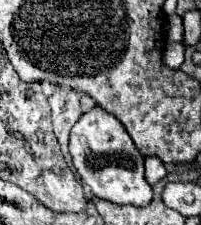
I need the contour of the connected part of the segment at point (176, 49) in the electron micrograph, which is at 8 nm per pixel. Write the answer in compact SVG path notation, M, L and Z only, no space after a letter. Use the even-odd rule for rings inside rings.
M173 43L166 46L163 52L163 62L172 69L179 69L184 62L185 47L183 43Z

